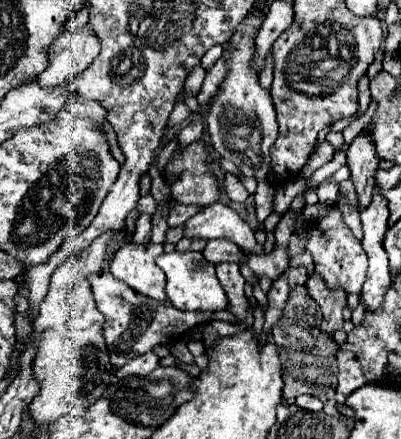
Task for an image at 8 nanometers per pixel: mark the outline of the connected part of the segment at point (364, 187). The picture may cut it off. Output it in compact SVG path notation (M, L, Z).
M358 134L356 140L350 144L346 152L346 166L350 168L350 178L354 182L358 210L364 210L372 200L374 172L378 170L378 160L374 158L374 144L370 144L370 140L366 140L362 134Z

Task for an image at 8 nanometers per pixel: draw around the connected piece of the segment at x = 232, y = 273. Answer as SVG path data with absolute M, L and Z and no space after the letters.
M218 264L216 266L216 278L222 284L226 296L228 296L228 304L230 304L230 312L236 314L236 318L240 322L246 320L246 296L244 296L244 278L240 274L238 264Z

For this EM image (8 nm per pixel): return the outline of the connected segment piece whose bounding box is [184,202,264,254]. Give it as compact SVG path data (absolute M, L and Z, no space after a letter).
M216 202L192 216L186 224L186 234L188 238L230 238L234 240L240 248L252 250L254 254L264 254L264 246L256 242L252 228L228 206Z

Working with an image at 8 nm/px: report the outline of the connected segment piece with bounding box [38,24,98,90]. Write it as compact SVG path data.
M88 24L76 32L64 32L50 46L48 68L38 76L38 84L46 90L52 90L56 86L66 86L70 80L74 80L78 74L82 74L94 62L96 56L98 56L98 40L94 40L94 32L90 32Z

